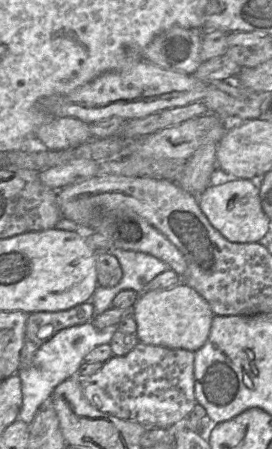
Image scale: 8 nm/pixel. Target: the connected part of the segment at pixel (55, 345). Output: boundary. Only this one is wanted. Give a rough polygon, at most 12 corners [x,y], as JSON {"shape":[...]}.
{"shape":[[116,325],[63,329],[17,372],[19,420],[30,426],[85,356],[109,344]]}

